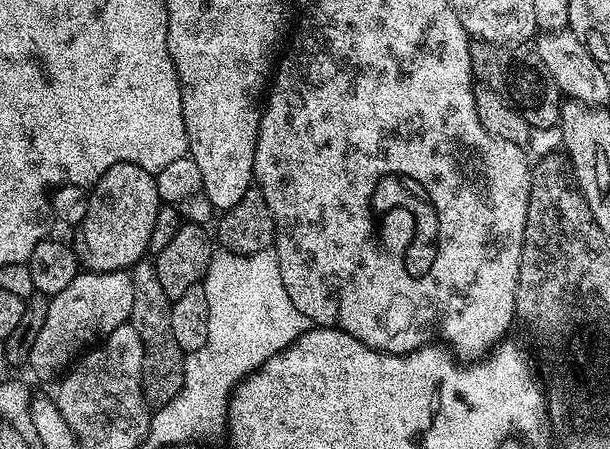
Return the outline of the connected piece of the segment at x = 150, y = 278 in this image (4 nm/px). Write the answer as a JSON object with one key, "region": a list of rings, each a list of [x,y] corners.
{"region":[[[142,260],[132,267],[131,277],[135,300],[129,322],[135,328],[135,332],[139,332],[139,340],[143,340],[145,349],[141,387],[145,401],[150,407],[158,408],[175,400],[175,396],[180,392],[187,355],[179,348],[175,332],[171,332],[171,300],[167,292],[163,292],[163,284],[159,284],[156,265],[152,261]]]}

